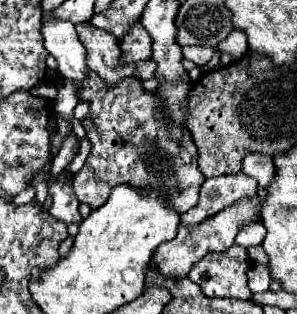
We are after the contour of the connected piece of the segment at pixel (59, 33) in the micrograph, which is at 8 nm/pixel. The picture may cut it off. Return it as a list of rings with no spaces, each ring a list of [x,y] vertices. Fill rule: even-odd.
[[[55,20],[41,26],[45,48],[51,56],[55,56],[59,64],[59,72],[63,78],[73,80],[77,84],[77,96],[81,94],[81,86],[85,78],[89,78],[89,66],[85,62],[87,50],[77,38],[77,30],[71,22]]]

